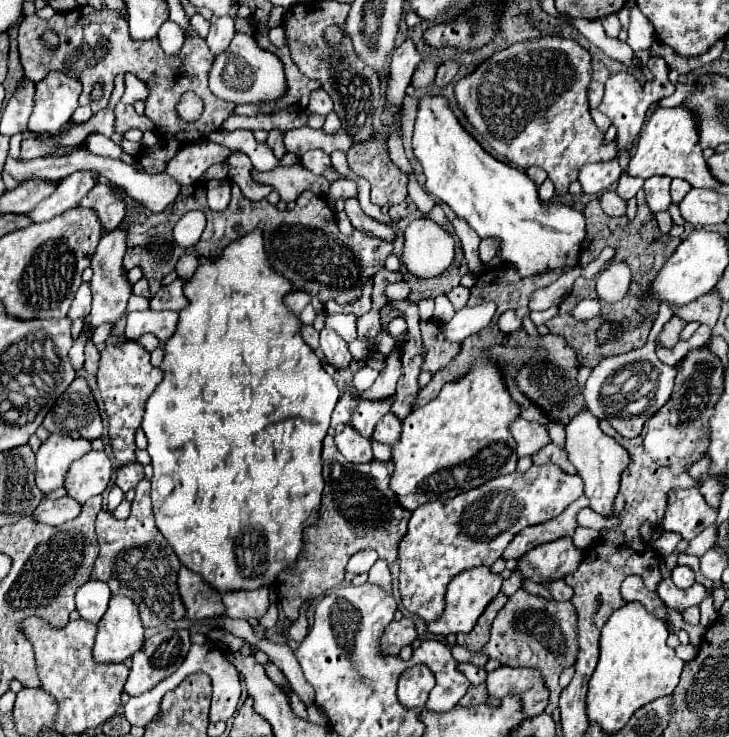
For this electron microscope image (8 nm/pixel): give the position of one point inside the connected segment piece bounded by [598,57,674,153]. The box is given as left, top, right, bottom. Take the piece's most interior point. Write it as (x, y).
(626, 101)

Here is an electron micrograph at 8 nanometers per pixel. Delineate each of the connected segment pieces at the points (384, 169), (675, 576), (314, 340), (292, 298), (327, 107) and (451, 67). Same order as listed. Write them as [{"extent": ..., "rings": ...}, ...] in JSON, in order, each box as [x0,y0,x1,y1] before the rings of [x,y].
[{"extent":[348,139,406,205],"rings":[[[372,139],[348,151],[350,169],[372,185],[374,205],[398,205],[406,197],[406,175],[388,159],[386,145]]]},{"extent":[672,565,696,589],"rings":[[[676,565],[672,569],[672,581],[678,589],[688,589],[696,583],[696,573],[688,565]]]},{"extent":[300,323,318,349],"rings":[[[302,323],[300,333],[302,333],[302,339],[304,339],[312,349],[318,349],[318,331],[314,331],[312,325],[304,325],[304,323]]]},{"extent":[284,289,312,315],"rings":[[[294,289],[294,291],[290,291],[290,293],[284,297],[284,305],[286,305],[292,313],[300,315],[300,311],[310,303],[310,299],[312,299],[310,293],[304,293],[304,291]]]},{"extent":[308,89,332,115],"rings":[[[316,89],[310,93],[308,111],[318,115],[328,115],[332,111],[332,99],[328,97],[328,93],[324,93],[324,89]]]},{"extent":[436,59,460,85],"rings":[[[448,59],[448,61],[444,61],[444,63],[440,63],[440,67],[438,67],[438,75],[436,75],[436,85],[446,85],[446,83],[450,83],[452,79],[454,79],[454,75],[458,73],[458,69],[460,69],[460,63],[458,61],[452,61],[452,59]]]}]

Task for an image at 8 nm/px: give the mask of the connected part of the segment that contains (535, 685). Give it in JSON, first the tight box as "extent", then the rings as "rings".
{"extent":[486,667,548,717],"rings":[[[498,667],[488,673],[486,687],[488,695],[496,699],[504,699],[504,695],[518,695],[528,717],[540,715],[548,703],[548,689],[544,687],[540,673],[526,667]]]}

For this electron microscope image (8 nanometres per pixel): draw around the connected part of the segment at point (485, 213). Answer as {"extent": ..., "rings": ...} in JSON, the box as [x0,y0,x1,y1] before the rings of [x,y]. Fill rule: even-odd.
{"extent":[412,97,586,277],"rings":[[[420,97],[412,147],[424,169],[428,195],[450,205],[482,239],[498,237],[500,259],[512,263],[522,277],[542,273],[544,269],[572,268],[579,264],[582,241],[586,237],[584,215],[560,203],[542,205],[534,181],[524,171],[486,153],[460,125],[446,97]]]}

